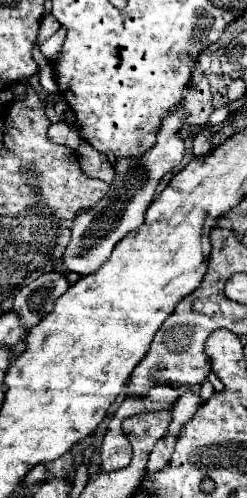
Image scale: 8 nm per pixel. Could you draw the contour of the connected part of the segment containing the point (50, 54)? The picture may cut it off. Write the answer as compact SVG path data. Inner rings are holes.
M60 28L60 32L56 32L54 36L50 36L42 46L40 46L40 52L46 60L52 60L60 48L62 48L62 42L64 42L64 28Z

